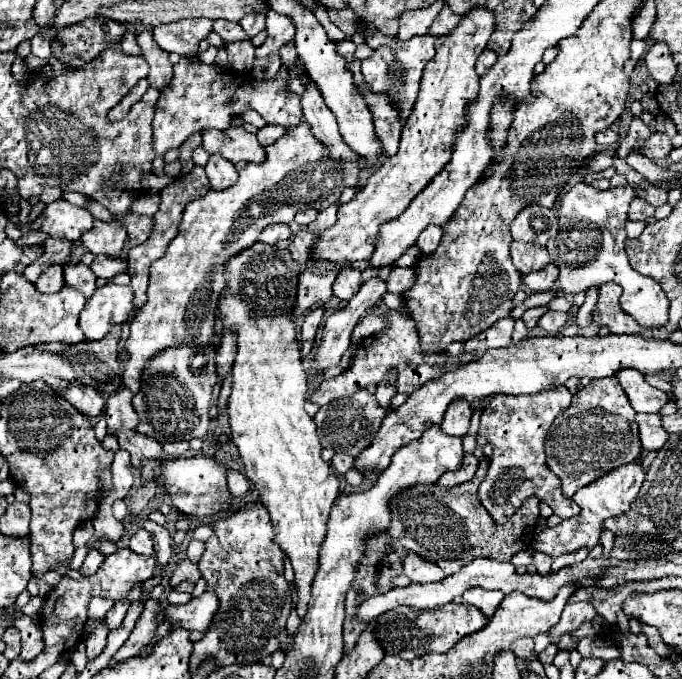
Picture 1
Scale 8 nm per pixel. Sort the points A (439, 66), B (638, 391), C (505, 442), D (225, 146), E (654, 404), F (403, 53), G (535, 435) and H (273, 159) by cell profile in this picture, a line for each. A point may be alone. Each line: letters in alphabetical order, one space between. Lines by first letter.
A
B E
C G
D
F
H

